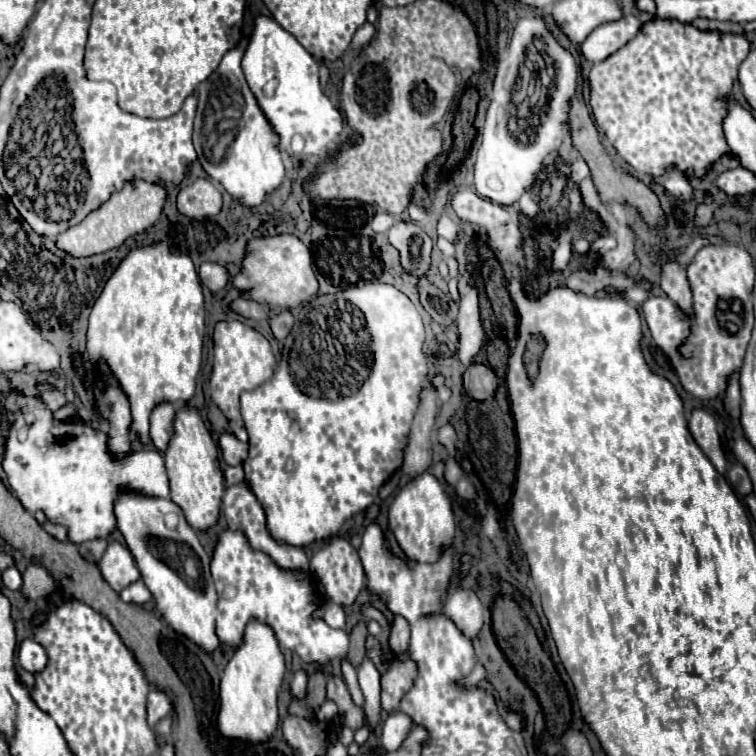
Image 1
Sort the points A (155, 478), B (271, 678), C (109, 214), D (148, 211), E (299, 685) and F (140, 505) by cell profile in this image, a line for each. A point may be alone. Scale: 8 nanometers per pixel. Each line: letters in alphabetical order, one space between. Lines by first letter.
A
B
C D
E
F

